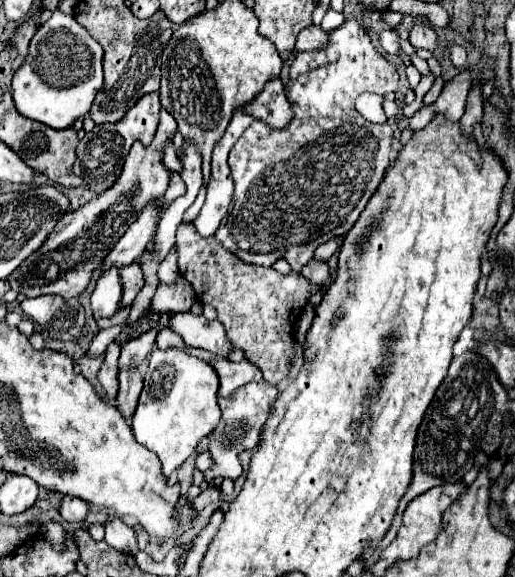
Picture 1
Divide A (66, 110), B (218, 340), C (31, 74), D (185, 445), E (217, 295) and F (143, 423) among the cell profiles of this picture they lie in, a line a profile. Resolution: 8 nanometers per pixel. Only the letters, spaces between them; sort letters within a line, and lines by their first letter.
A C
B
D F
E

